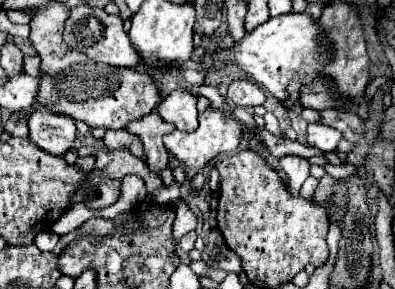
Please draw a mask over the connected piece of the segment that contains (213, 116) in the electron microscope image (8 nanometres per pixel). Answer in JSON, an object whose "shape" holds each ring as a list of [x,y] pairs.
{"shape":[[[208,108],[204,114],[200,114],[200,126],[196,132],[180,132],[174,130],[172,134],[164,136],[164,144],[168,152],[186,168],[186,170],[200,170],[204,168],[212,158],[216,158],[222,152],[232,152],[240,144],[242,128],[240,122],[234,120],[232,116],[224,114],[222,110]]]}

